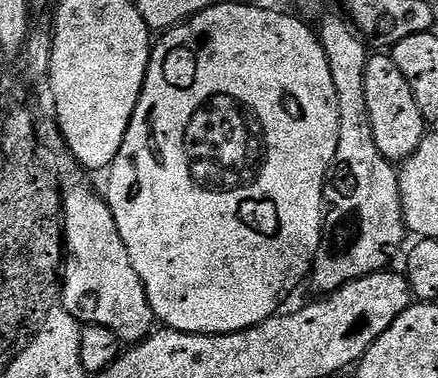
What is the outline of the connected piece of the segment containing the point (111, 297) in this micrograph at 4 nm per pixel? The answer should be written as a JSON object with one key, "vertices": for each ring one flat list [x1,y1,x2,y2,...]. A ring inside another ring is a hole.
{"vertices":[[86,183,65,184,62,197,64,212,64,247,68,258,64,263,64,282,60,287,60,303,79,324,95,323,104,325,116,333,123,344,137,345,155,330,154,310,146,296,144,285,128,257,128,249,118,232,110,204]]}

